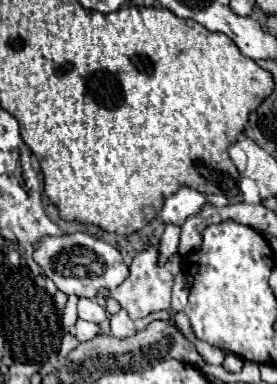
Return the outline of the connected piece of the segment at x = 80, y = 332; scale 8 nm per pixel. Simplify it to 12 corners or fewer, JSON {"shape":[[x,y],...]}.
{"shape":[[76,322],[76,338],[88,342],[100,334],[94,322]]}

